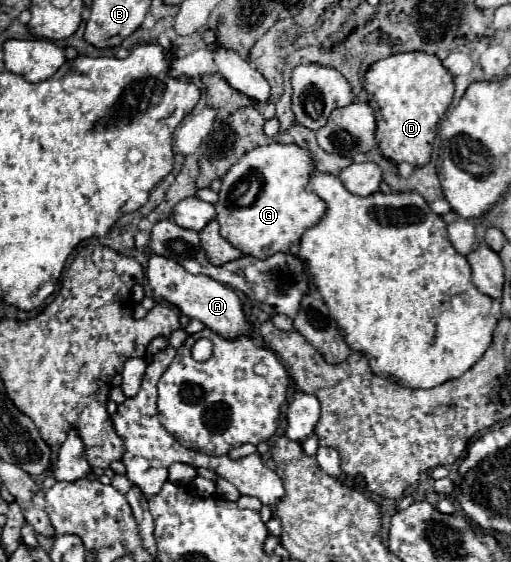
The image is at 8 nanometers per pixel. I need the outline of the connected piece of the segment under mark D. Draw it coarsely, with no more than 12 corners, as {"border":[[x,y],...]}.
{"border":[[436,55],[370,65],[376,141],[394,163],[430,161],[454,95]]}

